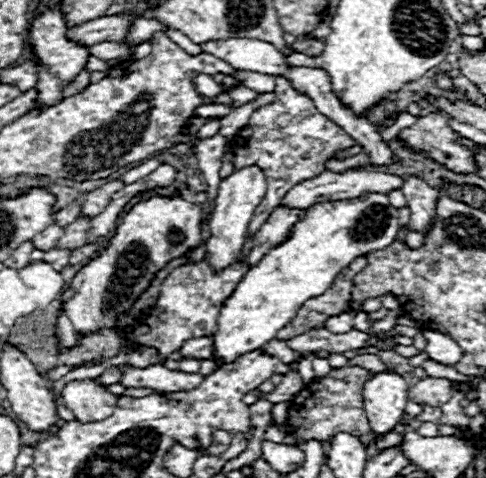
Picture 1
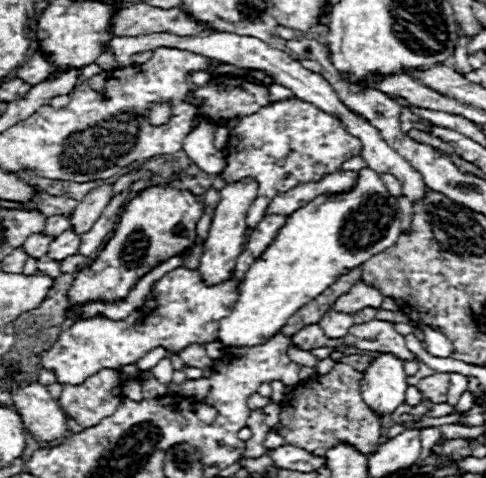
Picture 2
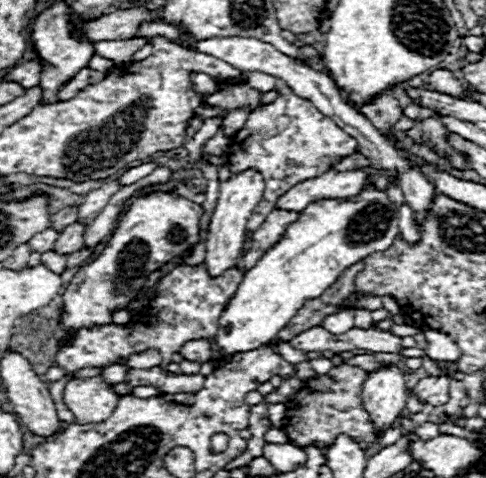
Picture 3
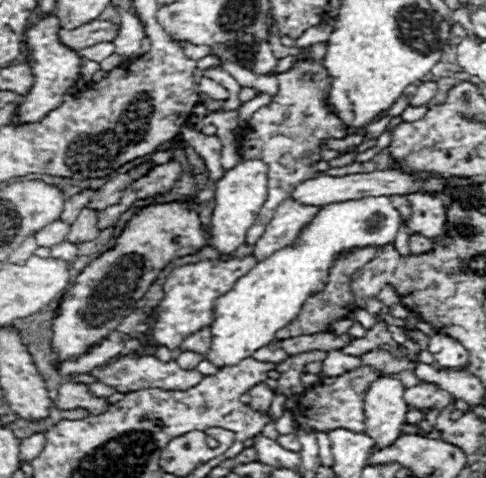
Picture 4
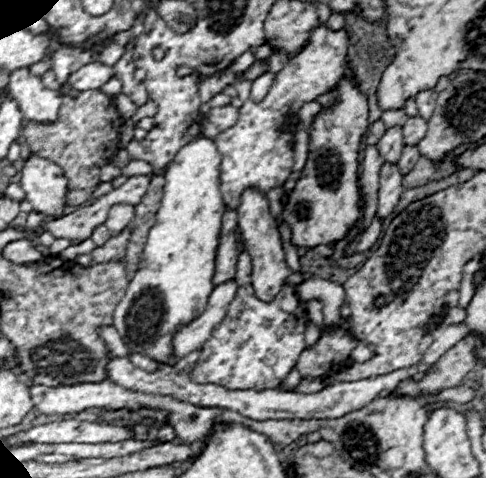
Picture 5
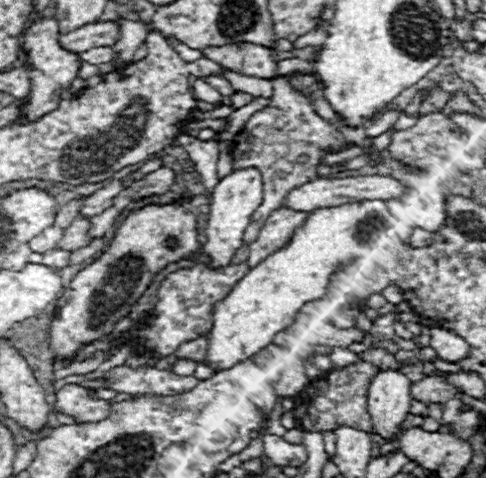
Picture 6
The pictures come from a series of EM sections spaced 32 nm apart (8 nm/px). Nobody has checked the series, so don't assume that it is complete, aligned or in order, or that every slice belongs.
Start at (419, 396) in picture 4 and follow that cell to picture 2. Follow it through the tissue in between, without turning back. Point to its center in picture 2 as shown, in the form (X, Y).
(435, 388)

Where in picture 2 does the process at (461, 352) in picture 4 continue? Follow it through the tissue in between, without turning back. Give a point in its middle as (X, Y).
(437, 344)

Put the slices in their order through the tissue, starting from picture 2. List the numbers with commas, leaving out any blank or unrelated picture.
2, 5, 3, 1, 6, 4

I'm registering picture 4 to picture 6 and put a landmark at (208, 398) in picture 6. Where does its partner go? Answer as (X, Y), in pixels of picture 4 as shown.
(212, 393)

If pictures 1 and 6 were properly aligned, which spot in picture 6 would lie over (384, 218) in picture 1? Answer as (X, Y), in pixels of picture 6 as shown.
(383, 225)

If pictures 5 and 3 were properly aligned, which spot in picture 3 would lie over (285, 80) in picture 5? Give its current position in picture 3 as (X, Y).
(124, 353)

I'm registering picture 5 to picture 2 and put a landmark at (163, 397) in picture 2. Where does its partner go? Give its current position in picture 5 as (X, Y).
(229, 63)

